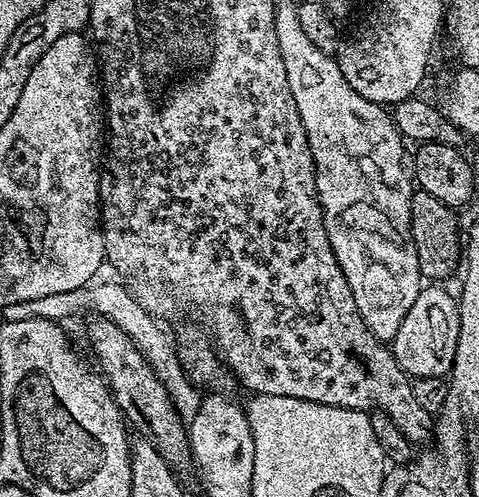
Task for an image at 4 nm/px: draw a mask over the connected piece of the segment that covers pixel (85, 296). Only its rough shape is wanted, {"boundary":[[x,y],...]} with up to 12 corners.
{"boundary":[[123,283],[70,293],[104,318],[128,312],[124,333],[166,386],[180,415],[194,411],[181,353]]}

